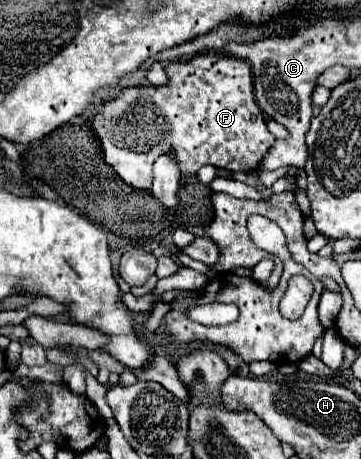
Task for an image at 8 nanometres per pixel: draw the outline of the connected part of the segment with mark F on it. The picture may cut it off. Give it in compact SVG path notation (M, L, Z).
M200 53L200 55L194 55L190 61L186 63L170 63L166 67L166 75L168 75L168 83L166 85L160 85L160 87L124 87L120 89L120 93L114 97L114 99L106 99L102 101L102 107L96 109L96 113L92 113L88 117L88 125L90 129L94 131L94 135L98 137L100 145L102 145L102 153L104 153L104 161L114 167L114 171L118 173L118 177L122 181L126 181L128 185L136 187L136 189L142 189L142 191L148 191L152 187L152 163L156 161L156 157L164 155L164 153L172 153L176 163L178 163L178 169L180 169L180 175L186 177L186 175L196 175L198 169L202 165L214 165L216 169L228 169L228 171L242 171L242 173L252 173L258 169L258 163L264 159L264 155L268 153L268 149L274 145L274 137L270 135L268 127L266 127L266 119L254 99L254 91L252 91L252 69L250 69L250 63L238 59L238 57L232 57L232 55L222 55L222 53Z

